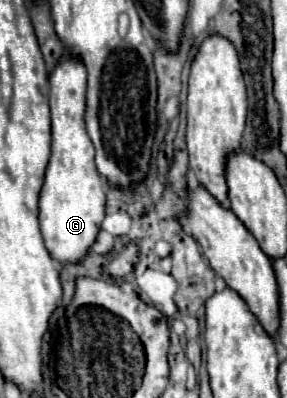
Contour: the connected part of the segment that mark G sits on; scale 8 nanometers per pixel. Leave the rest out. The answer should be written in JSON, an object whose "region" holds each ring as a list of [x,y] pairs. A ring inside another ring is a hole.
{"region":[[[67,57],[49,77],[51,107],[51,159],[39,199],[39,225],[49,255],[61,265],[81,263],[101,229],[105,217],[105,189],[95,169],[95,149],[85,129],[87,71],[81,61]]]}

